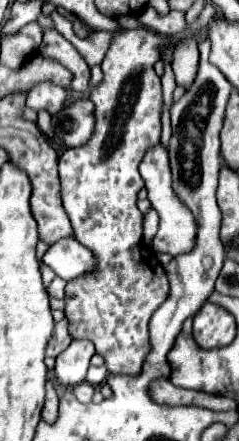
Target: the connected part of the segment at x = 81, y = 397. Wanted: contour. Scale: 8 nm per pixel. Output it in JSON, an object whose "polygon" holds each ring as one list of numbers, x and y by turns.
{"polygon":[[81,382,81,384,73,386,73,394,75,394,75,398,79,402,91,402,91,398,95,394,95,388,91,384,87,384,87,382]]}

